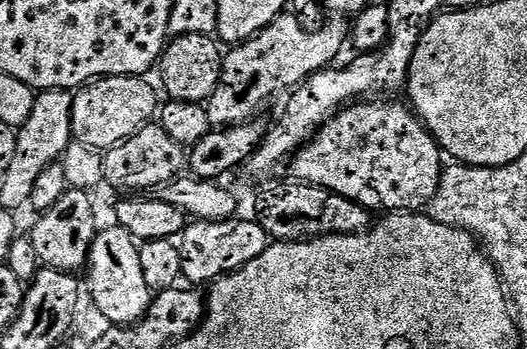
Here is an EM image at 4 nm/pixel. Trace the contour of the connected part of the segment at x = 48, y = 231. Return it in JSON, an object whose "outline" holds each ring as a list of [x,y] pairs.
{"outline":[[[69,188],[53,207],[35,217],[35,226],[29,230],[29,236],[33,251],[37,251],[40,266],[68,271],[79,271],[86,266],[97,232],[95,205],[91,202],[91,197],[92,194],[88,190]]]}

